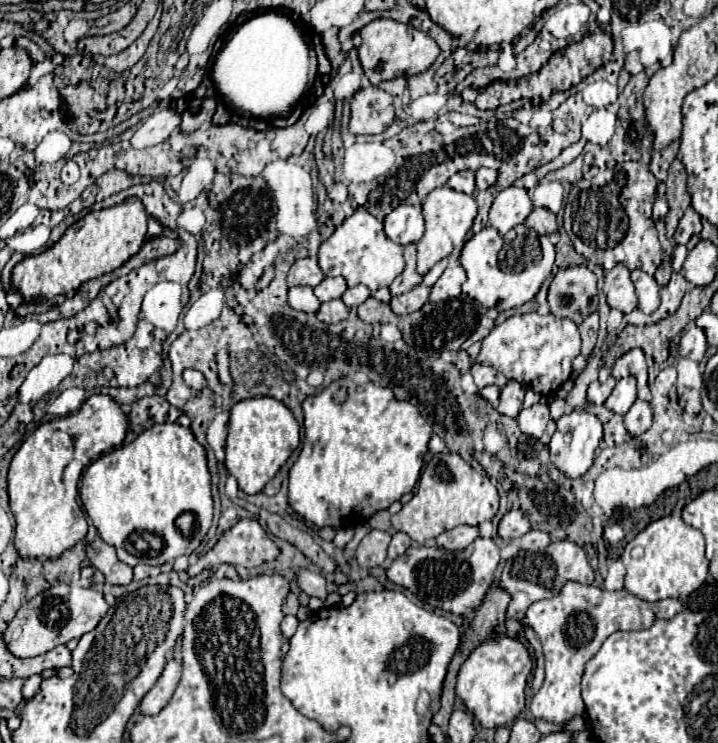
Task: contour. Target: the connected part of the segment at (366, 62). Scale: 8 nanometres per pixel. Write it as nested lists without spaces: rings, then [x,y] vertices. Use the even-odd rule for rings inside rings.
[[[387,18],[373,20],[359,34],[363,38],[359,46],[359,60],[365,76],[371,80],[373,86],[379,86],[379,82],[383,80],[399,76],[407,78],[425,72],[441,52],[435,40],[429,38],[425,32],[419,32],[417,28],[411,28],[409,24],[401,24],[397,20],[387,20]]]

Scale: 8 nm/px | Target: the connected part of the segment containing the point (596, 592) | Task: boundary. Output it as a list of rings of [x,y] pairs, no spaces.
[[[567,582],[561,592],[553,598],[535,602],[523,620],[531,626],[545,654],[545,682],[541,690],[533,696],[529,710],[535,718],[547,722],[567,722],[573,716],[582,715],[585,705],[581,700],[581,676],[587,660],[591,660],[601,644],[617,630],[641,630],[655,622],[655,612],[649,602],[631,596],[623,590],[601,590],[597,586],[585,586],[579,582]]]

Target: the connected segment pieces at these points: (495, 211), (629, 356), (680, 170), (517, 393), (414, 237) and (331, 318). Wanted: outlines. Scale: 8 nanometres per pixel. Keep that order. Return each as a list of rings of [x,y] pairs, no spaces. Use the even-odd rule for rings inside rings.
[[[509,186],[497,194],[493,206],[489,210],[489,222],[499,234],[507,234],[513,226],[523,224],[525,218],[531,214],[533,204],[525,192],[525,188]]]
[[[639,348],[623,354],[613,366],[613,378],[615,380],[621,380],[621,378],[631,376],[631,374],[637,376],[637,380],[639,380],[639,384],[643,388],[645,380],[647,380],[647,366],[645,366],[645,356],[643,356],[643,352]]]
[[[675,160],[669,168],[669,178],[667,178],[667,204],[669,204],[669,214],[665,216],[667,222],[667,238],[673,242],[673,234],[677,230],[677,224],[683,216],[683,212],[691,204],[691,196],[685,188],[687,182],[687,172],[681,160]]]
[[[509,380],[509,384],[501,388],[501,400],[499,400],[497,410],[509,418],[517,418],[521,412],[523,396],[525,396],[525,388],[519,382]]]
[[[399,206],[385,216],[385,234],[395,244],[407,246],[411,242],[419,242],[423,232],[423,214],[417,206]]]
[[[331,300],[321,304],[317,318],[325,324],[339,324],[349,316],[349,308],[343,304],[343,300]]]

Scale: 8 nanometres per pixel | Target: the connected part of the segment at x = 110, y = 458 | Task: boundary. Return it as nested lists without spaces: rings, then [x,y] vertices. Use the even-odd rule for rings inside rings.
[[[169,422],[155,424],[133,442],[103,454],[85,470],[81,502],[99,536],[111,544],[117,550],[117,558],[131,568],[141,562],[141,558],[131,556],[125,550],[125,542],[133,532],[151,532],[163,538],[165,548],[157,558],[153,558],[155,566],[173,562],[183,554],[189,556],[199,548],[213,520],[211,474],[207,470],[205,450],[189,428]],[[183,512],[191,512],[195,516],[193,536],[183,536],[175,526],[177,516]]]

